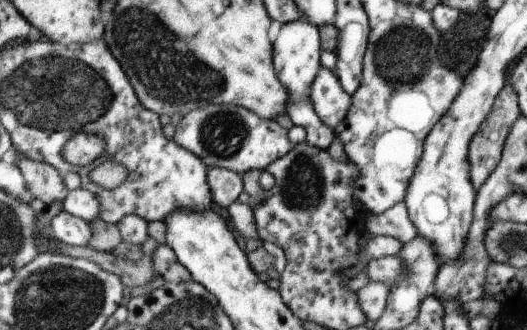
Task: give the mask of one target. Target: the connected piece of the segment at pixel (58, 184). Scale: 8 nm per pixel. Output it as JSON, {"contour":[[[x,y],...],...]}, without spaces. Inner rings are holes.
{"contour":[[[20,157],[17,161],[18,170],[24,179],[29,198],[45,207],[54,201],[64,201],[67,189],[62,176],[46,162],[32,161],[29,157]]]}

